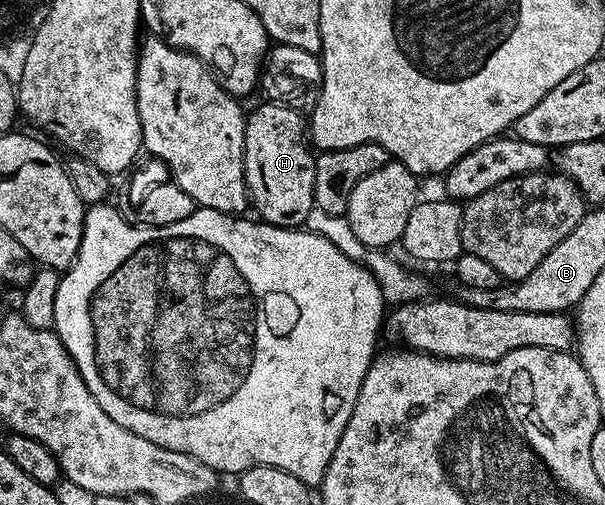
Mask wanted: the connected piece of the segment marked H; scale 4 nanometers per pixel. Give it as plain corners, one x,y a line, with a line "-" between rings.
274,100
264,101
264,106
259,106
255,111
246,115
247,127
245,128
245,172
243,179
247,185
247,196
250,205
255,206
254,213
262,221
271,226
285,226
299,228
306,223
311,209
315,204
315,159
316,151
309,137
309,126
298,114
295,106
285,106

